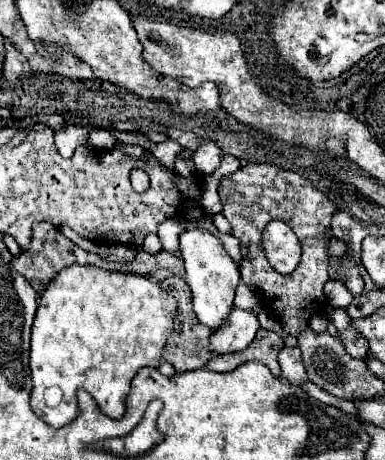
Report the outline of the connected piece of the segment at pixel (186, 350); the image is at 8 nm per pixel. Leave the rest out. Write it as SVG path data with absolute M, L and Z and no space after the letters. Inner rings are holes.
M166 278L162 280L162 288L168 290L170 294L174 294L174 298L178 300L178 312L176 312L176 318L174 318L174 328L172 328L172 334L168 336L168 342L164 346L164 360L170 362L176 372L186 372L186 370L198 370L202 368L212 352L208 350L208 340L210 340L210 334L212 330L208 330L206 326L200 326L200 322L196 320L196 314L192 310L192 294L188 290L188 284L180 278Z

